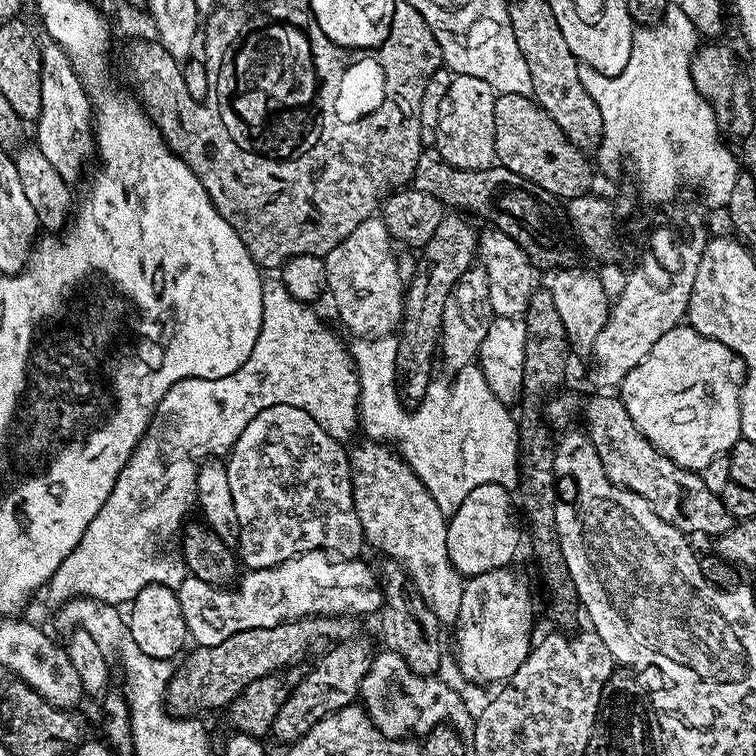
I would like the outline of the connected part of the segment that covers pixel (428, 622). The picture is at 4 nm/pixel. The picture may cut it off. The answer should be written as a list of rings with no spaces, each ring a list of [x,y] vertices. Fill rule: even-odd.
[[[388,558],[383,561],[384,573],[378,576],[382,585],[382,603],[378,609],[380,632],[391,651],[396,652],[408,663],[412,672],[420,676],[435,677],[444,660],[444,644],[440,641],[442,625],[439,618],[416,589],[414,582],[404,570],[404,565]]]

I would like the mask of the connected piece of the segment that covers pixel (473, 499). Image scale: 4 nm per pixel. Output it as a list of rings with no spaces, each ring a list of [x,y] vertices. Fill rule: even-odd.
[[[486,483],[470,490],[462,506],[451,513],[447,530],[447,554],[451,564],[462,576],[477,576],[513,563],[520,546],[520,526],[512,496],[511,489],[498,483]]]

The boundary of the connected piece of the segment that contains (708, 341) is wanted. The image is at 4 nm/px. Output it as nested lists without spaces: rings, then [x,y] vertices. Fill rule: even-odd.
[[[681,326],[670,330],[666,334],[662,334],[662,338],[658,338],[658,342],[654,342],[654,350],[650,350],[650,354],[638,366],[634,366],[634,370],[630,370],[630,374],[626,374],[626,378],[618,385],[618,395],[622,403],[626,406],[626,410],[630,414],[630,418],[636,423],[639,430],[650,443],[666,458],[670,458],[678,466],[689,468],[692,472],[703,473],[706,466],[710,466],[710,462],[714,462],[719,456],[731,453],[732,448],[739,442],[741,437],[740,431],[740,392],[742,389],[742,361],[736,353],[732,352],[722,342],[718,342],[714,338],[706,338],[702,334],[698,334],[690,326]]]

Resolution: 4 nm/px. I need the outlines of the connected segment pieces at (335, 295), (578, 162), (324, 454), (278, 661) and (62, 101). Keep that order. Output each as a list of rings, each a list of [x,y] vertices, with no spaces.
[[[372,215],[362,222],[350,236],[338,243],[334,250],[330,250],[323,257],[326,266],[327,295],[332,295],[332,304],[340,315],[340,320],[353,332],[356,338],[375,338],[387,336],[397,331],[404,315],[405,281],[400,281],[400,268],[396,265],[396,256],[392,253],[394,241],[386,230],[383,219],[379,215]]]
[[[522,94],[497,95],[494,102],[494,146],[498,164],[534,185],[541,193],[561,196],[564,202],[593,191],[592,164],[566,134],[536,103],[532,96]]]
[[[270,406],[242,430],[227,453],[226,467],[238,529],[238,556],[245,569],[273,568],[304,552],[327,550],[344,558],[361,555],[360,547],[365,547],[366,541],[354,510],[352,465],[344,448],[341,441],[330,438],[330,434],[326,434],[306,410],[298,410],[298,406]]]
[[[309,616],[303,620],[289,620],[286,624],[278,626],[266,626],[265,628],[255,628],[254,630],[242,630],[226,642],[218,642],[218,646],[197,647],[196,652],[187,653],[188,661],[184,665],[179,665],[178,671],[173,675],[172,681],[168,684],[168,695],[166,697],[166,707],[174,716],[181,718],[191,717],[196,714],[199,708],[221,708],[227,709],[232,701],[240,695],[240,691],[250,682],[262,676],[270,676],[279,673],[279,668],[284,668],[287,664],[296,664],[311,648],[322,643],[323,640],[331,641],[333,638],[340,638],[345,635],[341,621],[327,616]]]
[[[47,38],[40,40],[40,89],[42,106],[40,116],[34,122],[34,144],[40,148],[47,161],[58,170],[58,174],[64,180],[74,182],[79,178],[84,163],[94,156],[94,106],[90,101],[85,81],[81,80],[80,75],[74,70],[62,46]]]

